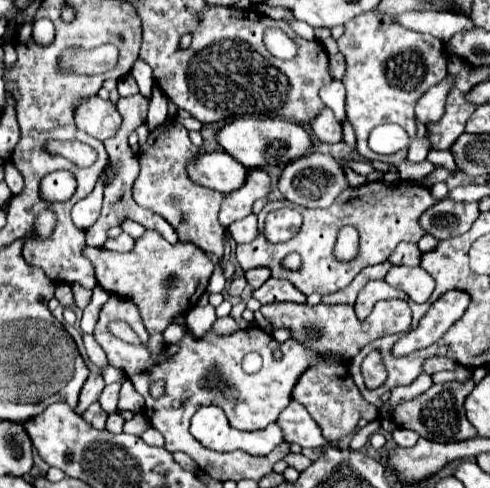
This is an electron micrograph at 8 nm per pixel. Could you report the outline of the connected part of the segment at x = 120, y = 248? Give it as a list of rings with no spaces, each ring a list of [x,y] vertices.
[[[120,234],[118,238],[108,238],[104,248],[106,250],[114,250],[114,252],[126,252],[126,250],[132,250],[134,246],[134,238],[130,238],[128,234]]]

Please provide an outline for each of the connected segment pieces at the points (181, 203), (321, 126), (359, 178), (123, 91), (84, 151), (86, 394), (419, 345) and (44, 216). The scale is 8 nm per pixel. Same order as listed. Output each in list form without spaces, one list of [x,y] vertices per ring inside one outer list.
[[[166,120],[160,128],[150,132],[148,142],[140,148],[140,174],[134,182],[132,198],[142,208],[148,208],[166,218],[176,228],[180,240],[194,242],[204,252],[222,256],[226,228],[222,228],[222,224],[218,222],[218,212],[224,202],[224,194],[192,182],[186,174],[186,164],[198,152],[204,152],[204,148],[198,148],[190,142],[188,130],[176,120]]]
[[[330,108],[320,112],[320,118],[312,122],[312,132],[320,142],[342,142],[342,124],[336,120]]]
[[[342,166],[342,170],[344,170],[344,176],[346,176],[346,180],[348,180],[348,186],[352,186],[352,188],[362,186],[362,184],[366,184],[366,182],[368,182],[368,178],[366,178],[366,176],[362,176],[362,174],[354,172],[350,166]]]
[[[128,74],[126,78],[122,78],[122,80],[118,82],[118,92],[120,92],[120,96],[132,96],[132,94],[138,94],[138,84],[136,84],[136,80]]]
[[[48,142],[48,150],[52,154],[60,154],[64,158],[68,158],[70,162],[74,162],[80,168],[90,166],[96,160],[96,152],[82,142]]]
[[[90,374],[88,380],[84,382],[82,392],[80,392],[80,402],[78,402],[78,406],[74,408],[76,414],[82,414],[90,404],[94,404],[94,402],[98,400],[100,392],[104,390],[104,386],[106,386],[106,384],[104,384],[104,380],[102,380],[100,374]]]
[[[452,290],[444,294],[438,302],[432,304],[428,314],[420,320],[418,328],[404,334],[400,342],[392,346],[392,354],[401,357],[432,345],[464,314],[468,304],[470,296],[466,292]]]
[[[42,210],[35,220],[34,231],[41,233],[41,239],[47,239],[51,236],[54,226],[56,226],[56,212],[54,210]]]

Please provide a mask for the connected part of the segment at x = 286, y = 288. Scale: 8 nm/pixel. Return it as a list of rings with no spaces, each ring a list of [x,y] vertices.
[[[270,278],[262,284],[262,288],[254,290],[252,296],[264,304],[264,302],[295,302],[303,304],[306,302],[306,296],[294,288],[288,280],[276,280],[276,278]]]

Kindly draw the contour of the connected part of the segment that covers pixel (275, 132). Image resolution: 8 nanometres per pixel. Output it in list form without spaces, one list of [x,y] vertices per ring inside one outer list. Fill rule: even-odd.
[[[236,118],[234,122],[222,126],[216,134],[218,144],[240,164],[248,168],[262,168],[266,164],[286,164],[302,158],[312,146],[308,132],[296,124],[282,118]]]

